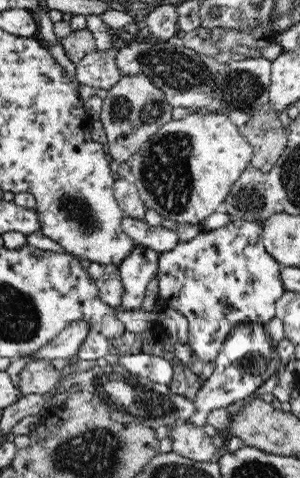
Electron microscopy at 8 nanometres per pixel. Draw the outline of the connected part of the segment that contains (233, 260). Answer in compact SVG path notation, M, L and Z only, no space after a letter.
M232 221L216 230L200 232L189 241L159 256L158 312L174 309L187 319L187 340L206 363L214 362L228 332L243 323L268 325L275 317L275 304L284 294L281 265L266 250L263 224Z

